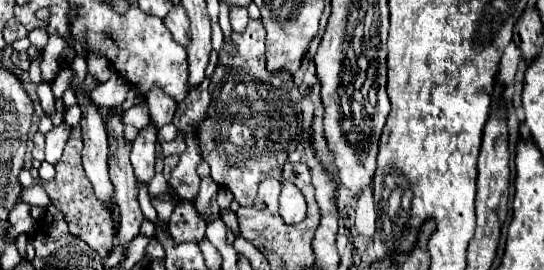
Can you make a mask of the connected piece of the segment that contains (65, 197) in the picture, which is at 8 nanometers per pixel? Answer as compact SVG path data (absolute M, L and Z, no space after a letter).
M74 126L70 132L70 138L66 142L62 158L56 162L56 178L50 182L44 182L40 177L38 182L44 184L52 204L64 214L72 236L84 240L92 250L106 250L112 254L114 250L114 236L116 236L116 220L114 220L114 204L100 202L92 190L92 184L88 182L82 160L80 160L80 150L82 150L82 134L80 126Z

